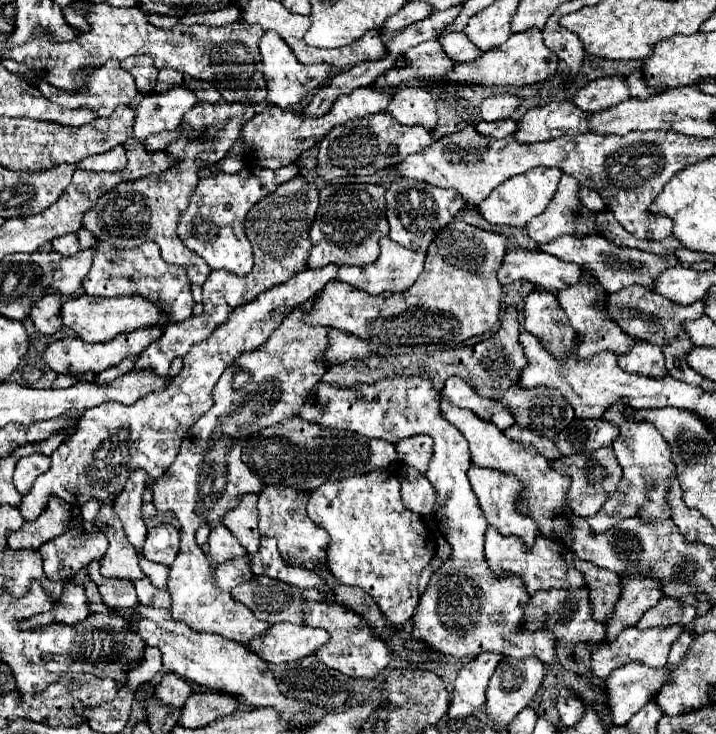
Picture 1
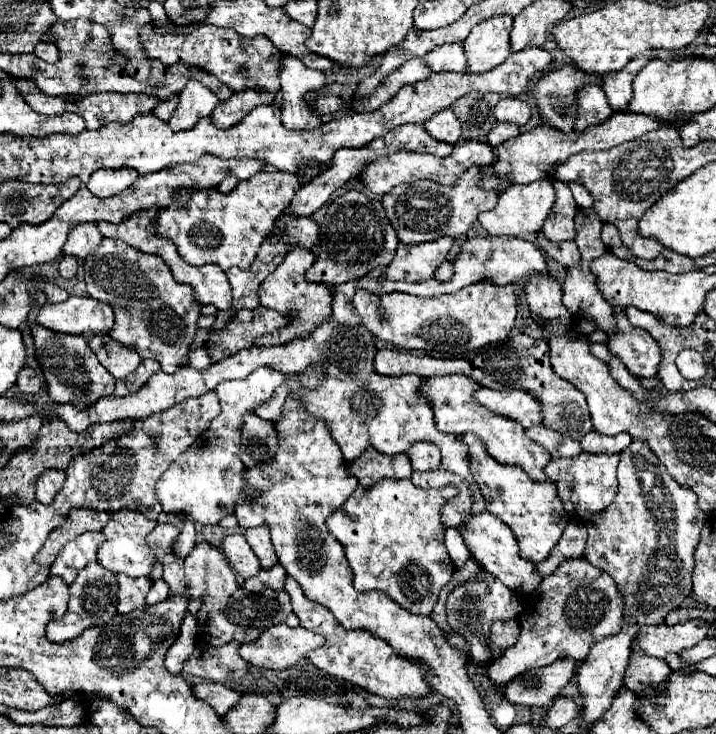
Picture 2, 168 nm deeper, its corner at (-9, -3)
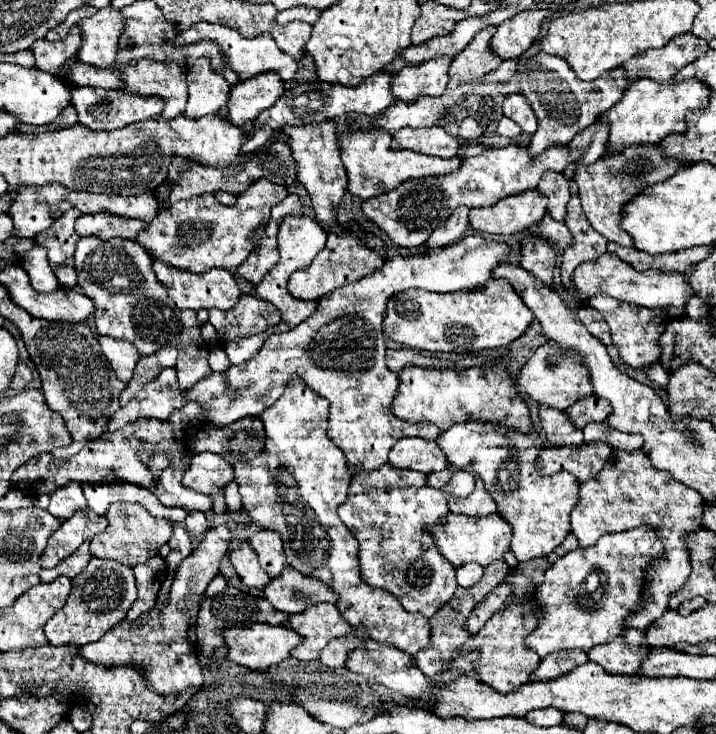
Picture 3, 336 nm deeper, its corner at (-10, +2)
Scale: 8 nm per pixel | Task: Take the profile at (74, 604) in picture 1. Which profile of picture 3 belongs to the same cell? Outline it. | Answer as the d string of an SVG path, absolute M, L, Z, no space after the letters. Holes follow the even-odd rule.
M92 558L82 574L72 580L72 592L62 610L58 610L48 624L44 626L48 644L64 646L76 644L84 646L86 642L96 642L102 638L112 626L122 622L134 604L136 598L136 580L134 572L128 566L122 566L114 560L100 560Z

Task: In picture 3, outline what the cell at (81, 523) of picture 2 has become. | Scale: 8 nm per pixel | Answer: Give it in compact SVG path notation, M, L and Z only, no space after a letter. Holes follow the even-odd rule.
M80 510L72 518L64 520L62 526L48 538L48 546L40 558L42 568L54 568L66 556L76 552L82 542L92 540L94 534L106 530L106 526L106 518L94 514L92 510Z

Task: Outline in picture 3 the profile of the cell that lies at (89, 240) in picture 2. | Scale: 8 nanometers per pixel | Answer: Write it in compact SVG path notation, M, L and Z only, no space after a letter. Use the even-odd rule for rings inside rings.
M70 208L58 220L54 220L54 224L46 232L36 236L36 242L48 248L52 264L58 264L58 266L66 264L68 258L74 256L74 248L78 242L78 234L74 232L74 222L78 216L80 216L80 210Z

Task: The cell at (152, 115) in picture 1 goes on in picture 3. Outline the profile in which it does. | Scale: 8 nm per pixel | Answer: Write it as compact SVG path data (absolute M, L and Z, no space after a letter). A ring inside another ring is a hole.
M198 58L198 62L188 70L188 88L190 98L184 112L188 118L214 114L214 110L218 112L228 102L230 94L228 82L222 74L212 70L208 58Z

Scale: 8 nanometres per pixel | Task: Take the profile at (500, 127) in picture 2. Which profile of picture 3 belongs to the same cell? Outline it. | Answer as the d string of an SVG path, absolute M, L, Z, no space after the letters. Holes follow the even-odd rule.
M502 118L500 120L500 124L498 124L498 130L496 130L500 136L510 136L510 138L514 138L514 136L520 136L522 134L522 130L520 130L520 126L516 124L516 122L512 122L510 118Z

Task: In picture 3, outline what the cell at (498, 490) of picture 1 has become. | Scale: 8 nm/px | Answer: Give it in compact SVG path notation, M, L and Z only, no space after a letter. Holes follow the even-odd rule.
M466 422L454 424L448 432L442 432L436 444L446 454L450 466L470 466L484 480L486 490L498 502L498 512L512 526L510 548L518 562L550 554L570 534L570 512L578 504L580 482L570 472L558 472L552 476L536 472L534 460L544 448L544 440L536 430L530 434L500 432L496 422Z

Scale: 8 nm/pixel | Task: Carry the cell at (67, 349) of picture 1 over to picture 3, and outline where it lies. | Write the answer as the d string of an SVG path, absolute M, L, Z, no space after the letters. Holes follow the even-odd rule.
M98 336L98 340L100 340L100 346L102 346L108 362L112 364L116 376L122 382L130 382L132 380L132 372L136 368L136 362L140 358L136 346L130 344L130 342L122 342L122 340L106 338L106 336Z

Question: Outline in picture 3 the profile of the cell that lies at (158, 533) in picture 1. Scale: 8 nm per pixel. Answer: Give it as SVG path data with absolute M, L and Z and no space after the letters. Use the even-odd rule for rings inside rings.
M190 512L188 514L188 518L186 518L186 530L188 530L190 536L200 536L202 532L206 532L210 528L212 526L210 526L210 522L208 522L204 512Z

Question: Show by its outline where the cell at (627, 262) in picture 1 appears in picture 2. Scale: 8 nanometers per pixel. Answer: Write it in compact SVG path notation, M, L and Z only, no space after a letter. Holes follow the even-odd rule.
M537 233L537 243L539 247L557 263L561 263L563 267L575 267L581 261L581 255L577 251L575 241L565 241L565 243L551 243L547 241L541 233Z

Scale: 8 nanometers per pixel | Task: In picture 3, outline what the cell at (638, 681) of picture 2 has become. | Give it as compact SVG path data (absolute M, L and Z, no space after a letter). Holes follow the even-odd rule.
M626 628L616 640L594 646L588 652L588 660L600 664L608 674L636 674L648 654L648 646L644 640L644 630Z

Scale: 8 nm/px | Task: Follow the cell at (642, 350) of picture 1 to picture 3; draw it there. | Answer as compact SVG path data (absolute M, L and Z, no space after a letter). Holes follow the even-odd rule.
M602 294L590 298L588 302L590 308L598 310L604 320L610 326L610 336L612 344L618 348L620 360L632 368L642 368L648 366L650 362L656 362L660 358L660 346L658 346L658 336L662 336L662 330L666 328L666 322L654 314L654 310L646 310L642 306L634 306L628 302L618 302L614 298L606 298Z

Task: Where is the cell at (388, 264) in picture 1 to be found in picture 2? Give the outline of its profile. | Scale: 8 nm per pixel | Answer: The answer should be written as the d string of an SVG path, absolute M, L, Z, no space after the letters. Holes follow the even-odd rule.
M441 237L431 243L403 245L399 243L393 263L383 269L383 277L391 281L423 283L429 281L439 263L449 255L453 247L451 237Z

